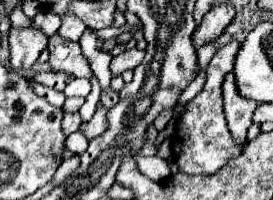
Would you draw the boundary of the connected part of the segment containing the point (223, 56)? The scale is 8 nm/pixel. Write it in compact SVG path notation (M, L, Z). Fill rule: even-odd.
M231 40L227 46L223 46L213 56L213 60L207 66L207 82L205 82L203 90L193 98L193 102L189 102L189 108L183 114L183 120L171 138L175 162L177 162L179 170L183 170L185 174L201 174L201 176L215 174L231 158L237 158L245 148L245 144L239 144L227 128L221 98L223 81L225 76L233 70L239 48L241 48L241 44L237 40Z

